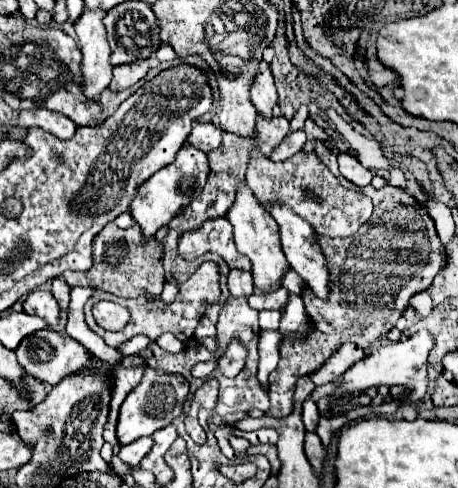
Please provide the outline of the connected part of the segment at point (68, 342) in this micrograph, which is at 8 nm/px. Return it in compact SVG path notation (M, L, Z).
M40 330L40 332L34 332L32 336L26 336L16 348L16 356L30 376L36 376L36 380L44 380L50 386L56 386L64 376L88 364L88 350L76 340L72 340L70 336L58 334L54 330Z

